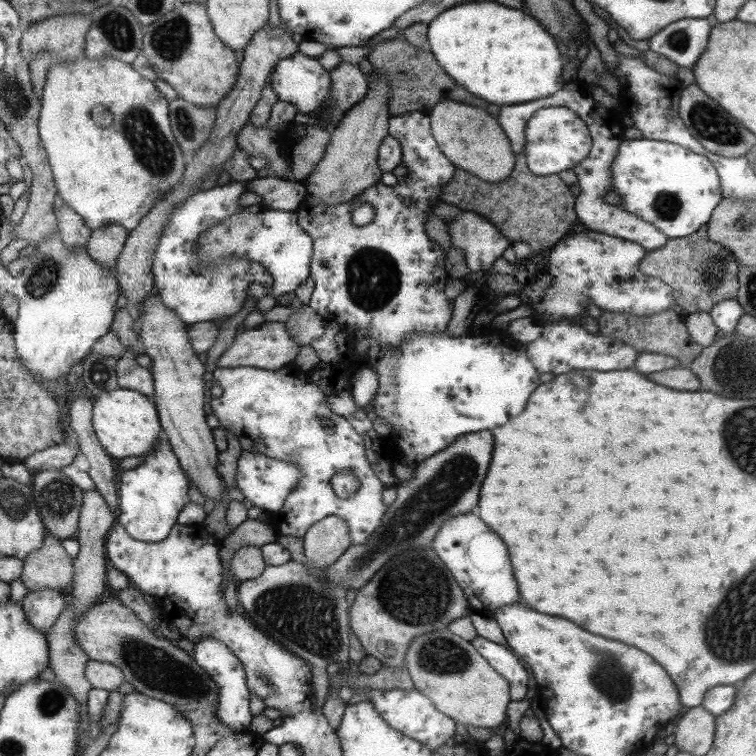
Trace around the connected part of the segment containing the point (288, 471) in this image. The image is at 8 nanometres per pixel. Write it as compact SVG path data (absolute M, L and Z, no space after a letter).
M242 450L238 456L235 483L241 499L270 513L278 513L282 510L287 496L299 486L303 478L304 472L300 472L300 468L296 468L296 464L290 460L276 460L275 457L264 456L262 452L248 450Z

